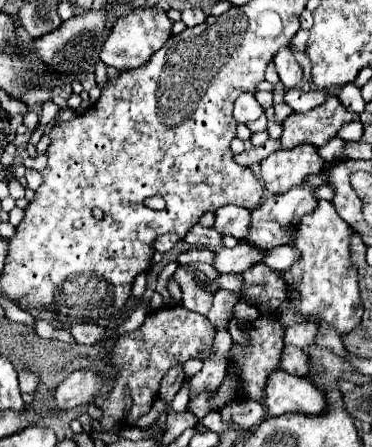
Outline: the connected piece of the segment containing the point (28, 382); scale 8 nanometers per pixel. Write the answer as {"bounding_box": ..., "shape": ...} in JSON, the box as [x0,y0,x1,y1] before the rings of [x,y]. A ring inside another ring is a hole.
{"bounding_box":[19,369,39,393],"shape":[[[25,369],[19,371],[19,387],[23,393],[33,393],[37,383],[39,383],[39,377],[35,377],[35,373],[25,371]]]}

